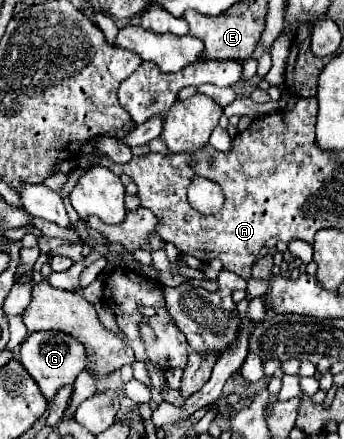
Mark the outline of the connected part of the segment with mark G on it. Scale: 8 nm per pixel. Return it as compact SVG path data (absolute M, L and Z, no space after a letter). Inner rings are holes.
M40 331L40 333L30 333L26 337L26 341L22 343L18 361L34 377L34 381L38 383L40 391L44 393L44 397L48 401L52 401L52 397L64 385L72 385L74 379L78 377L78 373L84 371L88 357L86 357L84 345L80 341L76 341L74 337L70 337L66 333L60 333L60 331Z

